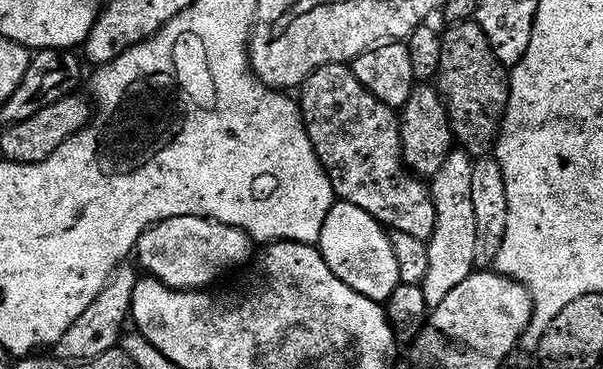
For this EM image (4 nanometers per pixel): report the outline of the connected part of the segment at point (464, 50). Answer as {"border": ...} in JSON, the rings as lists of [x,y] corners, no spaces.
{"border":[[[475,22],[451,25],[442,36],[442,62],[438,73],[438,91],[448,106],[448,117],[452,123],[453,137],[463,151],[479,158],[497,143],[500,125],[504,123],[504,112],[508,109],[509,69],[498,62],[486,34]]]}

